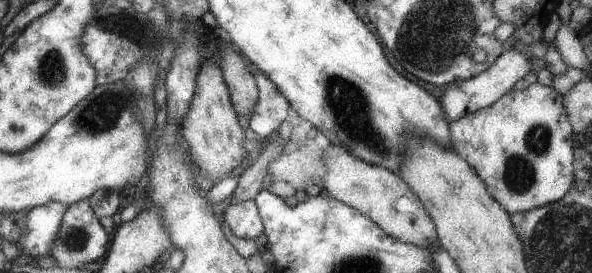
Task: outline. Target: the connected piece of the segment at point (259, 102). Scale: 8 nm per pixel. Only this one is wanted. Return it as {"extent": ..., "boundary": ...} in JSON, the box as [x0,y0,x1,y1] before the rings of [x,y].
{"extent":[247,64,290,138],"boundary":[[[249,64],[249,70],[256,80],[258,96],[250,116],[247,117],[248,126],[258,138],[266,137],[286,118],[290,104],[258,68]]]}

